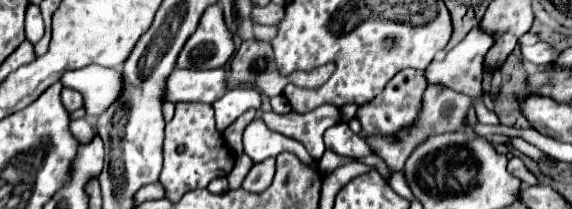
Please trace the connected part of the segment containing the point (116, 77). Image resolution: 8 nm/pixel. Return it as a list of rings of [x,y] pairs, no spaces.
[[[90,65],[84,69],[64,73],[62,83],[64,87],[72,87],[82,93],[86,119],[94,123],[96,117],[118,99],[122,77],[114,69]]]

